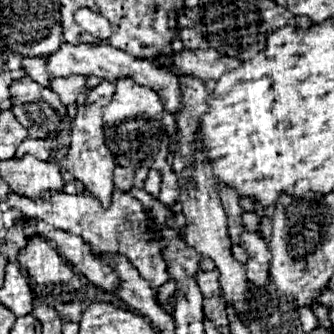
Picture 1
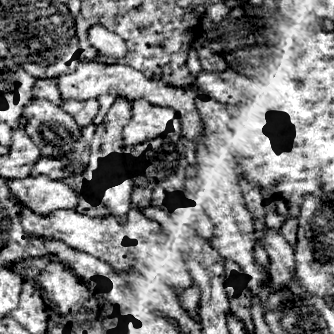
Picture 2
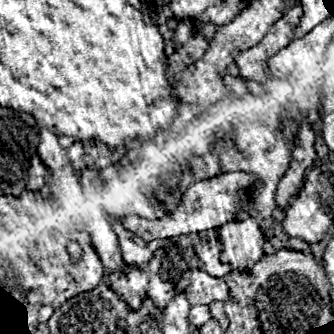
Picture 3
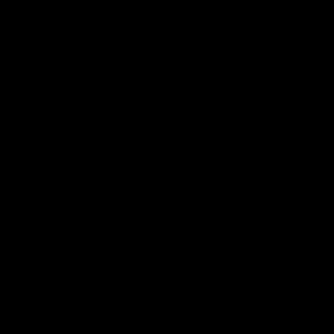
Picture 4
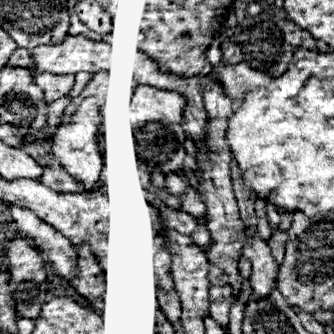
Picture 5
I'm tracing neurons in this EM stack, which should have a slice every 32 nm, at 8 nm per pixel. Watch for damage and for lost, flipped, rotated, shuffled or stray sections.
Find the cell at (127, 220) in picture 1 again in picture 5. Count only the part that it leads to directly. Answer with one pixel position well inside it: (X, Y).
(90, 218)

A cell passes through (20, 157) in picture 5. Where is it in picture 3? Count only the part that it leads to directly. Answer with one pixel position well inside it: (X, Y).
(244, 240)

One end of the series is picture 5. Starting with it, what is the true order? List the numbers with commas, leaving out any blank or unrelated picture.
5, 2, 1, 3

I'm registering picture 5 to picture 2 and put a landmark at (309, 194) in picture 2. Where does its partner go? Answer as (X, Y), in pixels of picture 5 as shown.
(303, 213)

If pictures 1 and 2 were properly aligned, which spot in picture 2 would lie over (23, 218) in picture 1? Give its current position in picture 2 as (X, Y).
(40, 239)

